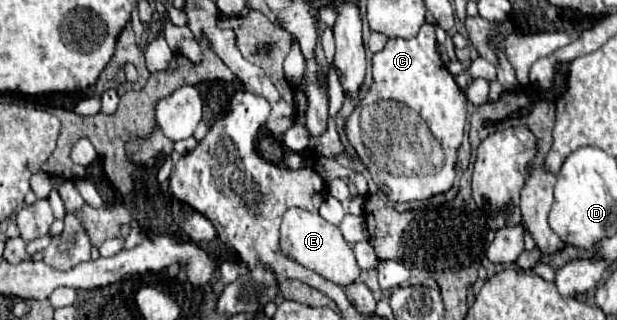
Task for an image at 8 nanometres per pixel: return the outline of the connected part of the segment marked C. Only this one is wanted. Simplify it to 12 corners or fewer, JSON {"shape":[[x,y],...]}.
{"shape":[[434,26],[372,54],[346,138],[392,202],[450,190],[466,94]]}

